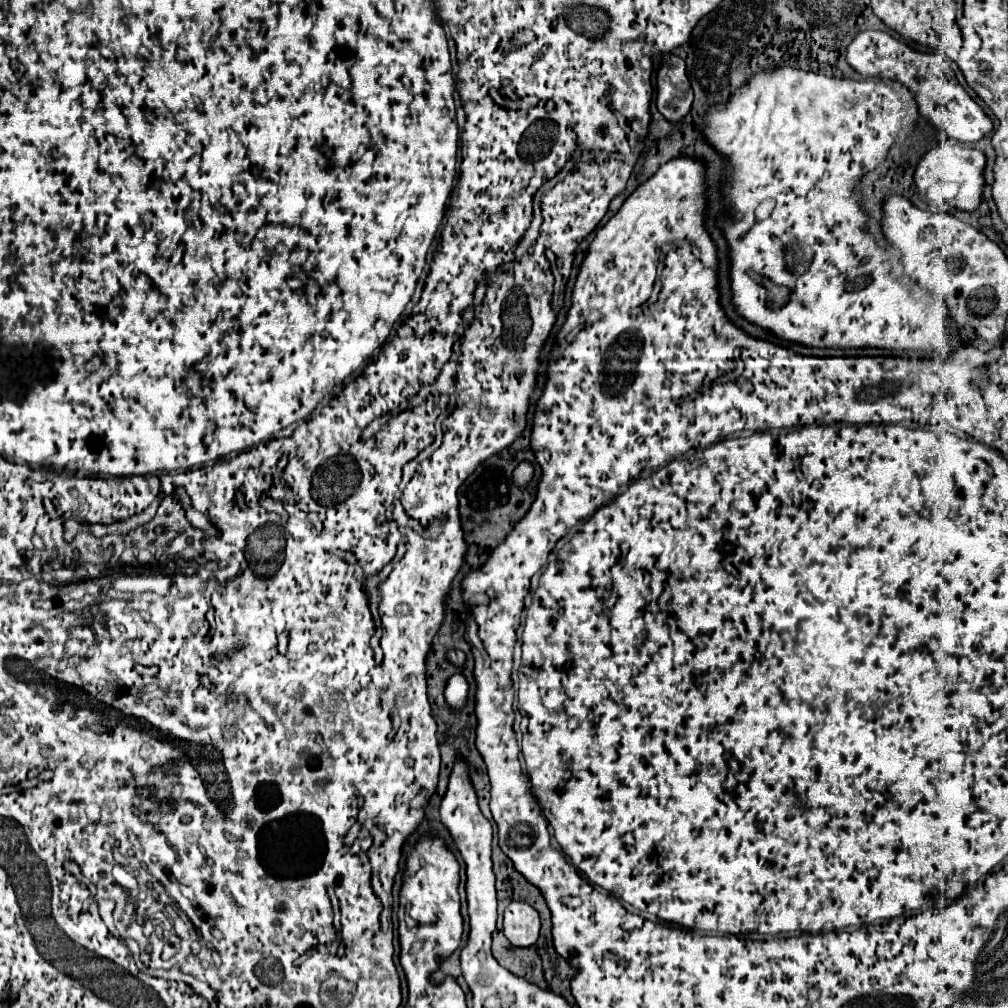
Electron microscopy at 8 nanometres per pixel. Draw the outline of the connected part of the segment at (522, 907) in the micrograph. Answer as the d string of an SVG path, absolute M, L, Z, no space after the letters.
M512 902L504 912L504 936L516 948L528 948L538 940L540 916L526 902Z

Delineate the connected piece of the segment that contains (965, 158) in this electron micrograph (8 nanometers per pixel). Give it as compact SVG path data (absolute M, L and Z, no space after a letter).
M940 144L930 150L916 168L914 180L924 200L936 200L940 204L948 204L960 210L976 210L982 200L982 186L984 186L984 166L986 156L976 150L974 146L966 144Z

